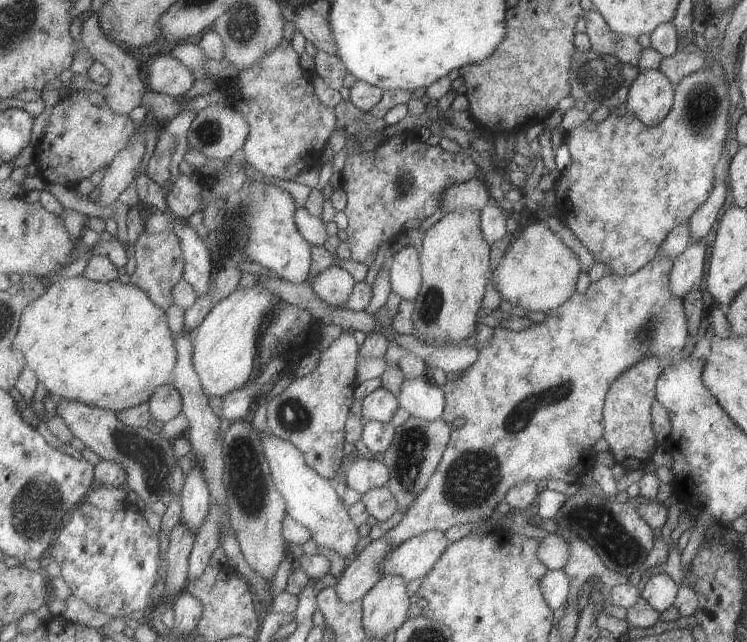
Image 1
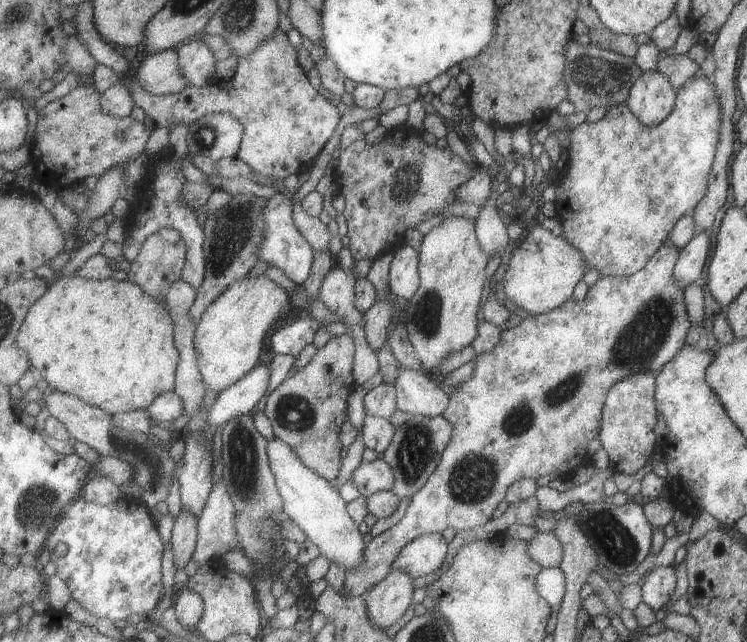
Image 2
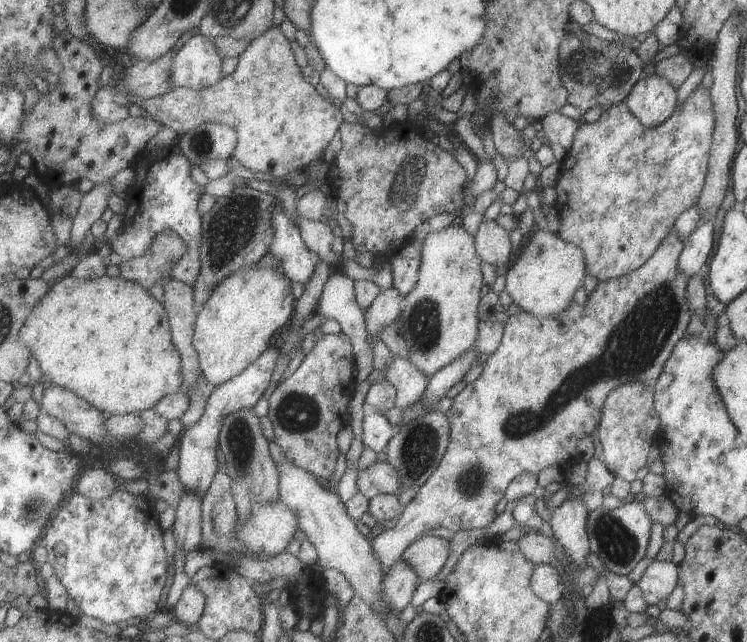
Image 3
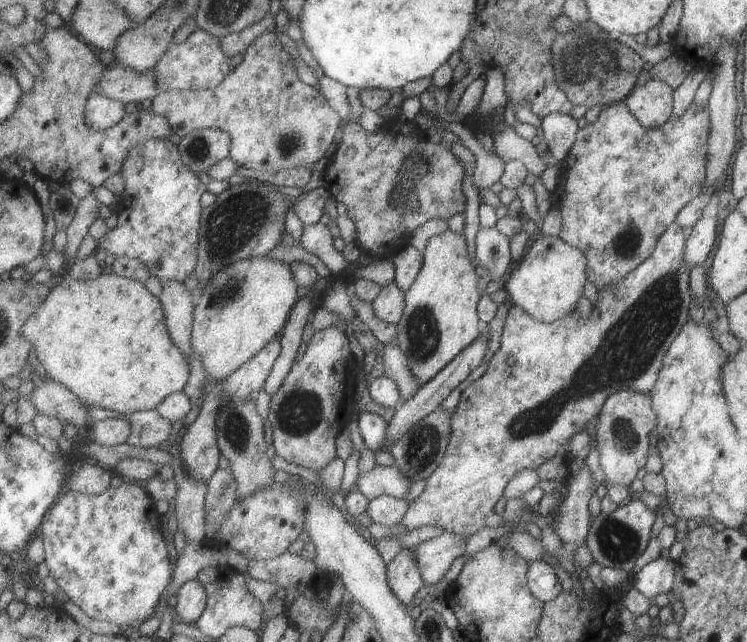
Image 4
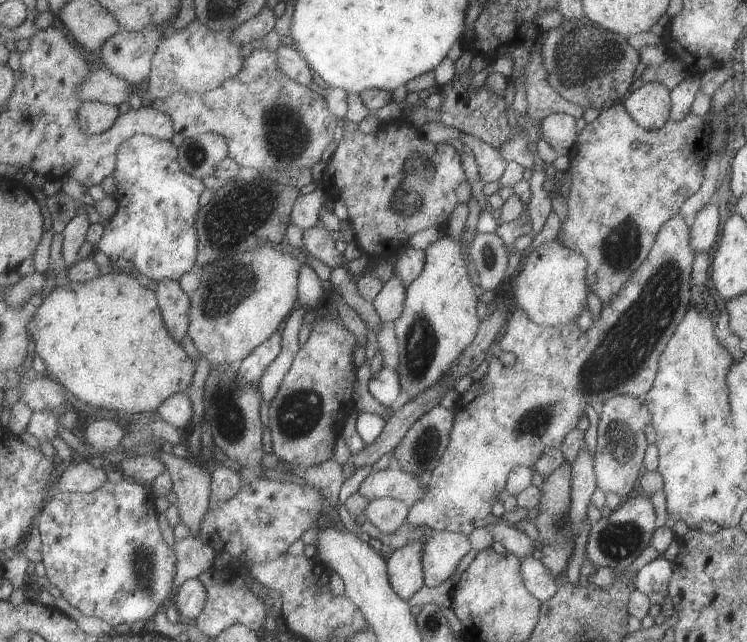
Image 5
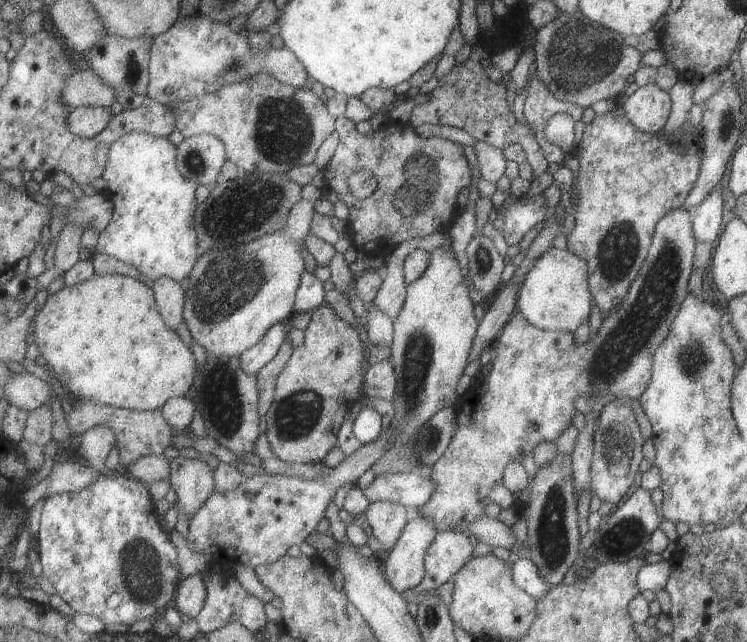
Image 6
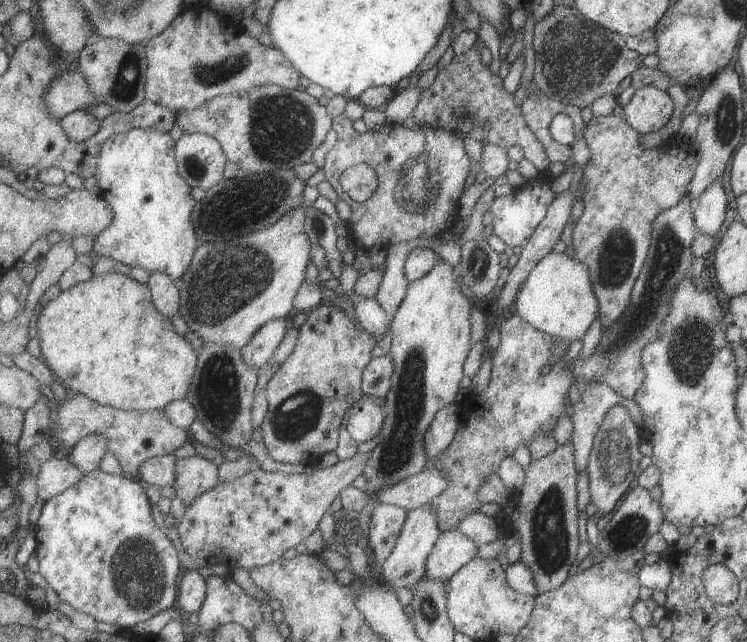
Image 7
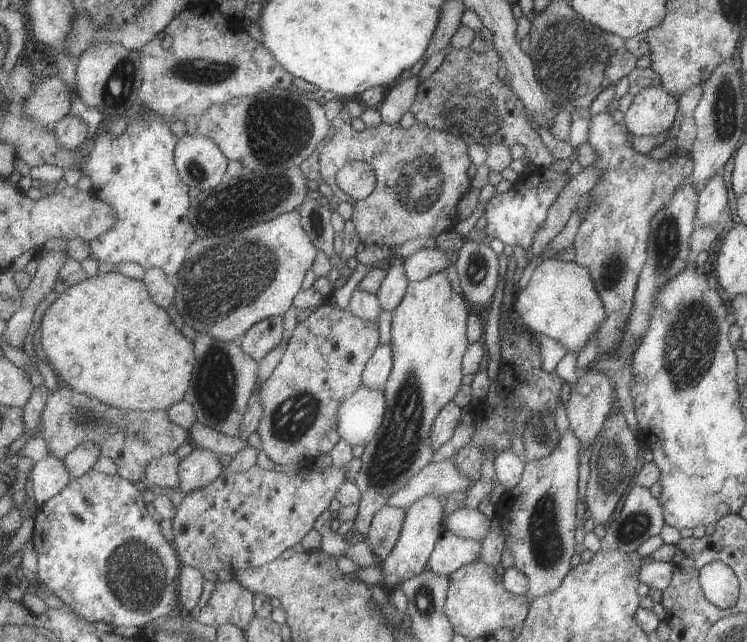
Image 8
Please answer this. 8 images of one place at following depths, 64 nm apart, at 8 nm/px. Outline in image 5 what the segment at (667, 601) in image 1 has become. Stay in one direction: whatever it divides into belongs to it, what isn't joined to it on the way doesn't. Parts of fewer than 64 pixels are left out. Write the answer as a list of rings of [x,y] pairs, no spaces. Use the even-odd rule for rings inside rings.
[[[657,557],[634,574],[633,586],[646,595],[651,592],[666,594],[672,570],[672,561]]]

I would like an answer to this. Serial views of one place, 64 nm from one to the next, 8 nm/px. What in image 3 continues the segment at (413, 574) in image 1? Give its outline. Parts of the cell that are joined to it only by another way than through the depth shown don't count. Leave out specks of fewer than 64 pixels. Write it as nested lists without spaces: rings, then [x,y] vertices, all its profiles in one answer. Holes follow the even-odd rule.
[[[423,535],[403,553],[402,559],[407,561],[420,576],[420,580],[428,581],[436,577],[452,554],[452,543],[443,537]]]

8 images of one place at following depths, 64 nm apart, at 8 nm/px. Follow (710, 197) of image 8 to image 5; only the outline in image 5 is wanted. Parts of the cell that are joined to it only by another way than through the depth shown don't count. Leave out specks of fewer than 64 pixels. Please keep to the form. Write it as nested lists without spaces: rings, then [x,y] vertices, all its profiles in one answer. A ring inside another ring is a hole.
[[[709,202],[697,211],[689,223],[689,248],[695,253],[706,253],[717,238],[719,230],[719,213],[716,204]]]

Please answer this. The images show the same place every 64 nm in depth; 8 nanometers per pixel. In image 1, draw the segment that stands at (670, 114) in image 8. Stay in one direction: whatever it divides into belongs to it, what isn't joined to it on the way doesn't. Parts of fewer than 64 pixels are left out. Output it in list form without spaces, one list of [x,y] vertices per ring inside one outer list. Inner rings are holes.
[[[641,69],[626,96],[626,107],[648,127],[657,126],[671,110],[674,86],[659,70]]]

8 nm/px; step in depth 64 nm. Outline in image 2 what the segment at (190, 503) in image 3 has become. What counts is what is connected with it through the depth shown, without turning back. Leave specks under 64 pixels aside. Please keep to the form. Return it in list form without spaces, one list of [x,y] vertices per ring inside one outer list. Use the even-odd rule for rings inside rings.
[[[183,509],[174,522],[171,543],[175,570],[176,568],[182,568],[186,572],[184,568],[187,568],[188,562],[193,559],[193,555],[195,554],[198,545],[199,521],[200,520],[191,511]]]

